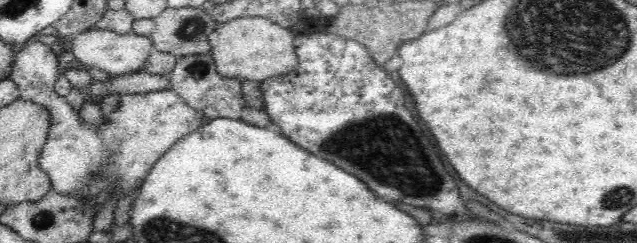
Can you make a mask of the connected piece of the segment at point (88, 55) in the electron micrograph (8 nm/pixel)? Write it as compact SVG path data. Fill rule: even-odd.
M89 29L73 36L70 50L81 65L96 67L107 74L117 76L141 71L154 50L154 45L151 36L137 35L133 31L121 35L111 30Z

